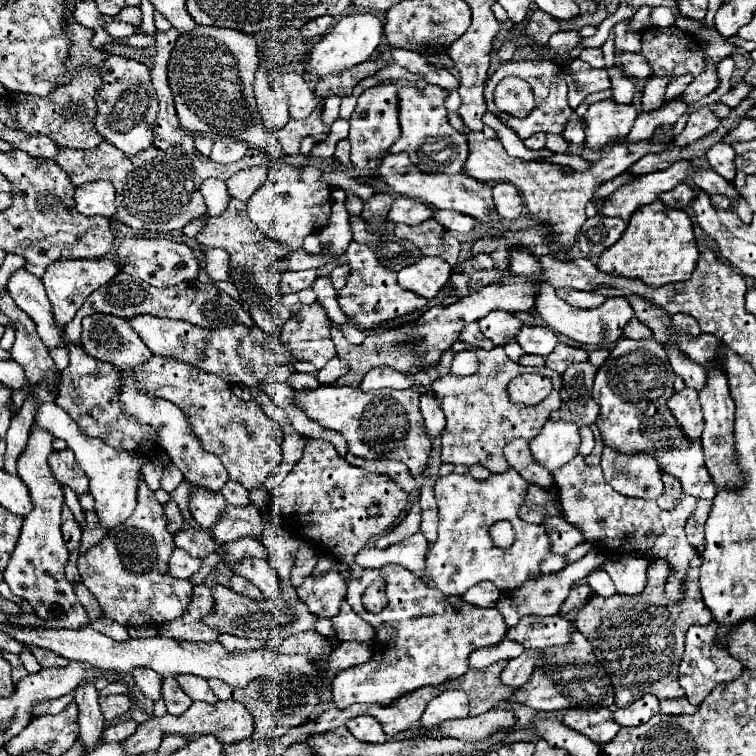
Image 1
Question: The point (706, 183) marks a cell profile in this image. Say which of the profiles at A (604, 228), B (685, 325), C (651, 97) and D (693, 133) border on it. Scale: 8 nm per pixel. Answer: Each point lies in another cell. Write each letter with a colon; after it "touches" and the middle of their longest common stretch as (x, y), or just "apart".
A: apart
B: apart
C: apart
D: apart

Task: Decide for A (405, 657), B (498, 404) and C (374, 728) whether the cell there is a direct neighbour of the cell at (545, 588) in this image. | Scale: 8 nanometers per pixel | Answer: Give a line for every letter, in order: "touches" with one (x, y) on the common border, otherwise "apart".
A: touches (502, 617)
B: apart
C: apart

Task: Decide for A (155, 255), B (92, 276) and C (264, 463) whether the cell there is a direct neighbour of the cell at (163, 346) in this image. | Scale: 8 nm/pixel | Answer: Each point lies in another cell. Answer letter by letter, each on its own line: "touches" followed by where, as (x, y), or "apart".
A: apart
B: apart
C: touches (194, 366)

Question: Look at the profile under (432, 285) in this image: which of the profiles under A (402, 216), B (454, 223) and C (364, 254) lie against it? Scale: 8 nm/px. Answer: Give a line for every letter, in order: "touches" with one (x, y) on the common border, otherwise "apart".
A: apart
B: apart
C: touches (409, 289)

